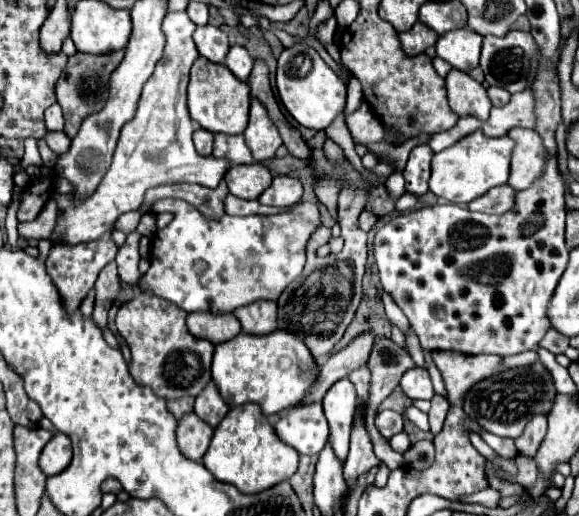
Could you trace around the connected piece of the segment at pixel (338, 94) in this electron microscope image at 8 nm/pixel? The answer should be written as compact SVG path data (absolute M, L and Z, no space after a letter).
M295 44L285 48L277 58L277 92L287 112L305 128L325 130L345 108L345 84L323 62L315 48Z

